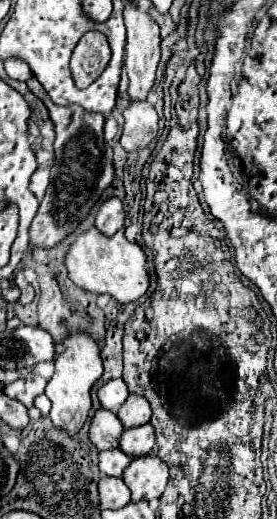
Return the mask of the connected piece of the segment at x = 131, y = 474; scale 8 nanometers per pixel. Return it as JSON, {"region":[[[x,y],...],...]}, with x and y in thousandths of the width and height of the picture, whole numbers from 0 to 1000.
{"region":[[[509,879],[480,882],[473,898],[451,902],[444,925],[473,944],[473,963],[567,963],[581,960],[603,925],[610,925],[610,898],[567,879]]]}

